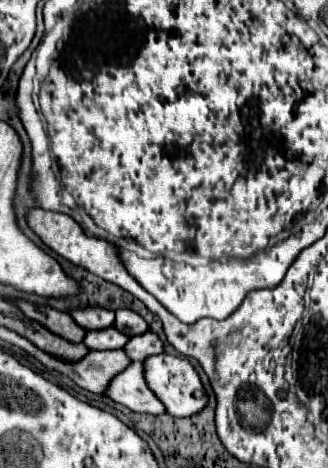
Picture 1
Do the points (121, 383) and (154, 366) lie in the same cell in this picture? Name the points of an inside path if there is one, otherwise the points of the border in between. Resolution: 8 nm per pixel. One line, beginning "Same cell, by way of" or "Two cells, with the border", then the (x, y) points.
Two cells, with the border (143, 362), (143, 379), (146, 381), (151, 393), (154, 393), (157, 401), (162, 402), (166, 413)

